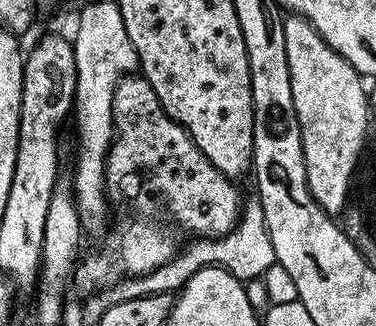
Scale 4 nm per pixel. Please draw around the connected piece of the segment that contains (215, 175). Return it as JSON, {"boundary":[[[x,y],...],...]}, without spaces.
{"boundary":[[[142,73],[125,74],[115,86],[111,124],[113,137],[103,168],[103,184],[108,203],[114,213],[119,213],[119,219],[116,230],[106,231],[107,247],[100,254],[84,253],[75,267],[74,285],[79,285],[86,296],[116,280],[142,278],[173,261],[181,241],[178,232],[166,226],[167,221],[179,230],[192,230],[195,238],[220,238],[235,229],[241,213],[238,185],[209,164],[189,132],[161,108],[157,92]]]}

